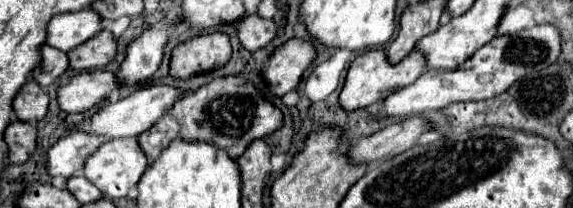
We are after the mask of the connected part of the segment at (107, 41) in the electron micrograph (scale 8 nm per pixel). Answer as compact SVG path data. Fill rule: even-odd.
M109 31L97 33L97 37L91 37L85 41L85 45L79 45L77 49L71 49L67 53L69 67L77 71L89 71L105 67L109 61L113 61L117 55L117 41Z

